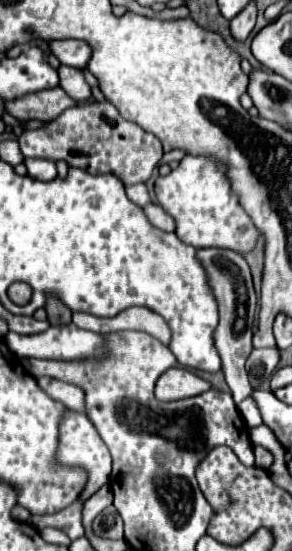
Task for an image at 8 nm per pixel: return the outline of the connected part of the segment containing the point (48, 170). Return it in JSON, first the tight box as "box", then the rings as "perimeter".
{"box":[24,158,56,180],"perimeter":[[[26,158],[24,160],[26,168],[28,168],[28,176],[36,178],[36,180],[54,180],[56,178],[56,164],[50,160],[32,160]]]}

